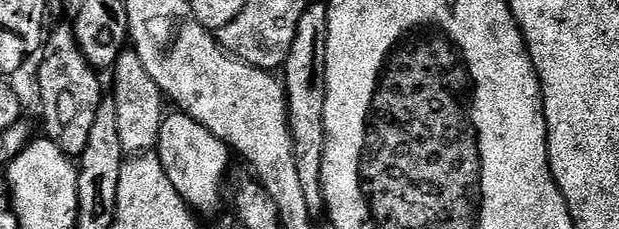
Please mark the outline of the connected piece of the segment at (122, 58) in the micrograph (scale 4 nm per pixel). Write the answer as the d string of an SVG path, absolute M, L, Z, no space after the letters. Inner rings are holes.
M124 49L115 61L115 111L117 112L117 136L121 136L121 148L124 155L134 156L154 151L159 144L161 124L165 117L165 99L145 72L145 64L135 54L134 49Z

